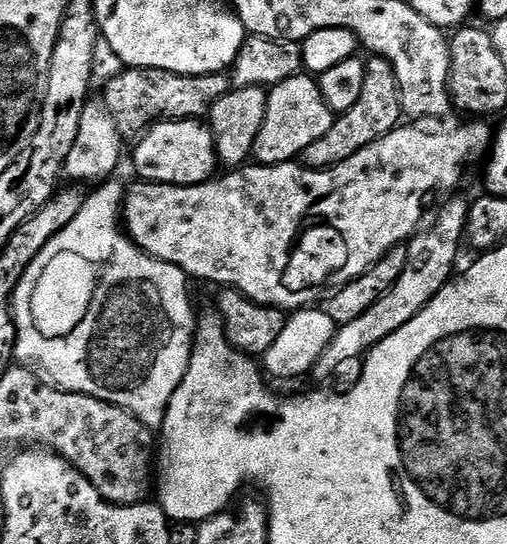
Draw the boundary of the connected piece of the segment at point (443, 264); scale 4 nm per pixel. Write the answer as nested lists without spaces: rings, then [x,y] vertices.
[[[459,197],[445,202],[435,225],[428,224],[406,242],[405,271],[401,271],[397,283],[393,283],[391,290],[381,299],[377,299],[377,303],[373,303],[373,307],[369,307],[365,315],[357,315],[353,323],[345,323],[336,328],[329,347],[325,347],[321,359],[317,359],[313,377],[319,381],[327,381],[342,365],[366,358],[374,345],[389,339],[393,331],[401,331],[401,327],[405,327],[409,319],[418,315],[446,287],[456,272],[455,260],[459,257],[459,241],[461,245],[467,231],[468,208],[468,202],[463,202]]]

